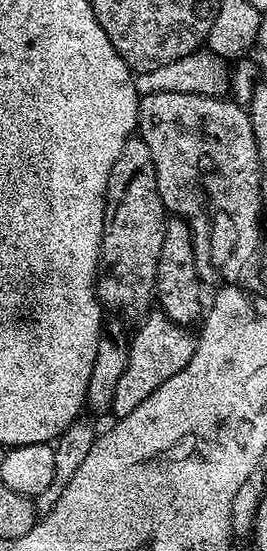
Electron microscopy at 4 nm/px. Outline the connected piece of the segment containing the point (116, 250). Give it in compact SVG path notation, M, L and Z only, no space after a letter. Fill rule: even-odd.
M132 135L125 147L121 147L121 155L117 155L117 163L113 163L113 171L109 171L107 180L107 210L103 220L103 242L99 248L97 292L100 302L108 310L116 309L127 317L148 312L153 301L157 258L161 256L168 216L157 191L153 155L149 155L149 147L142 137Z

